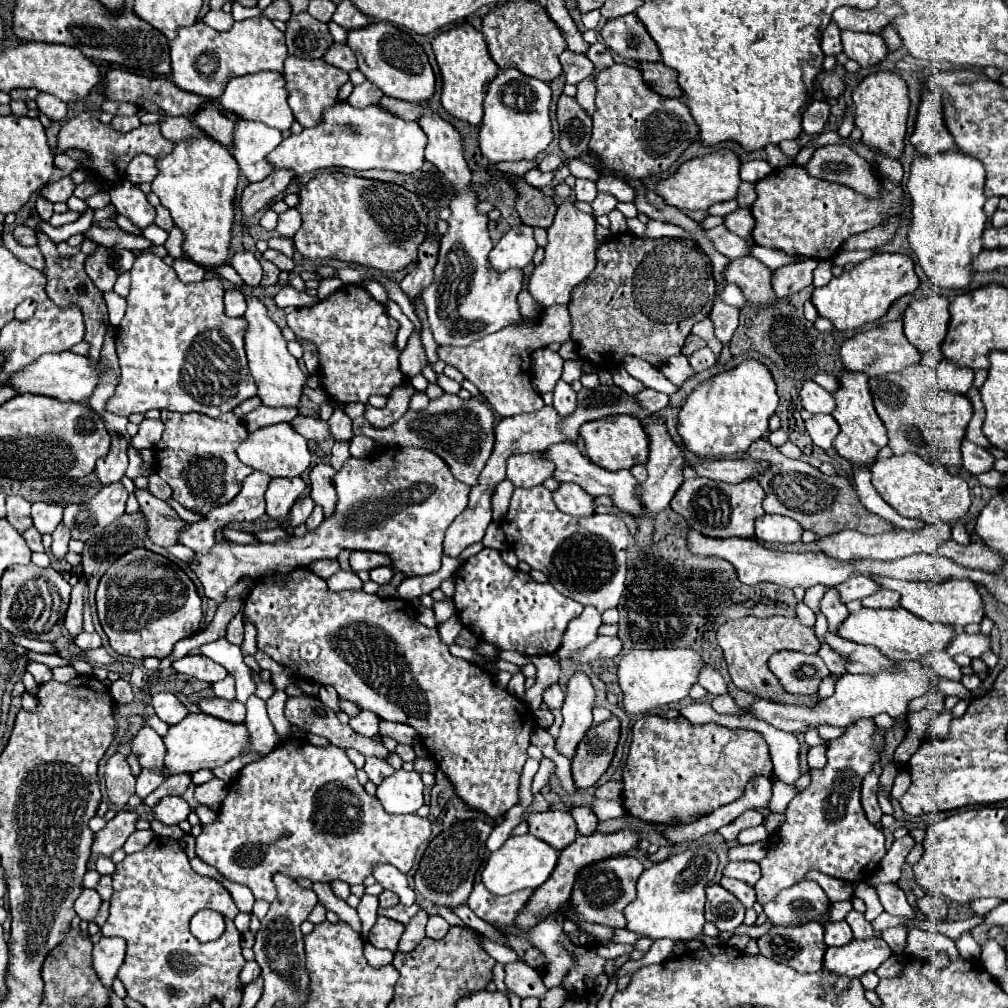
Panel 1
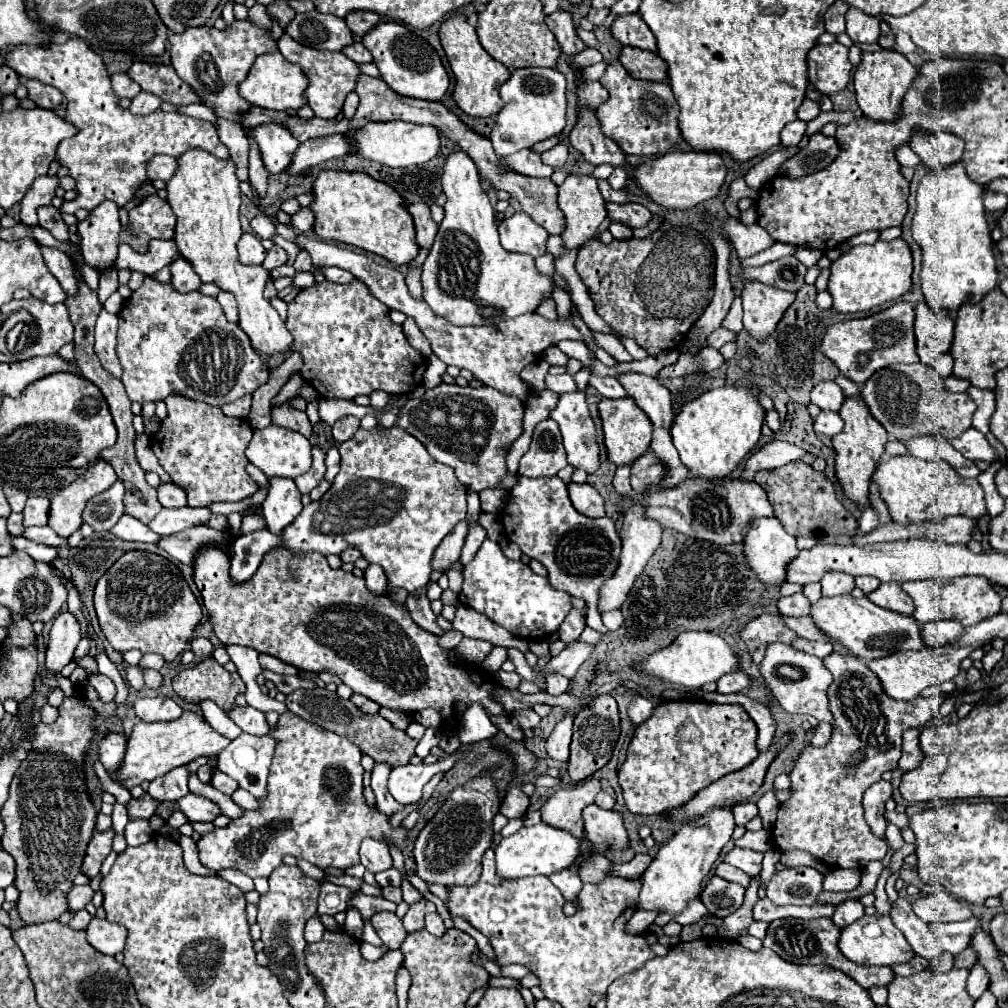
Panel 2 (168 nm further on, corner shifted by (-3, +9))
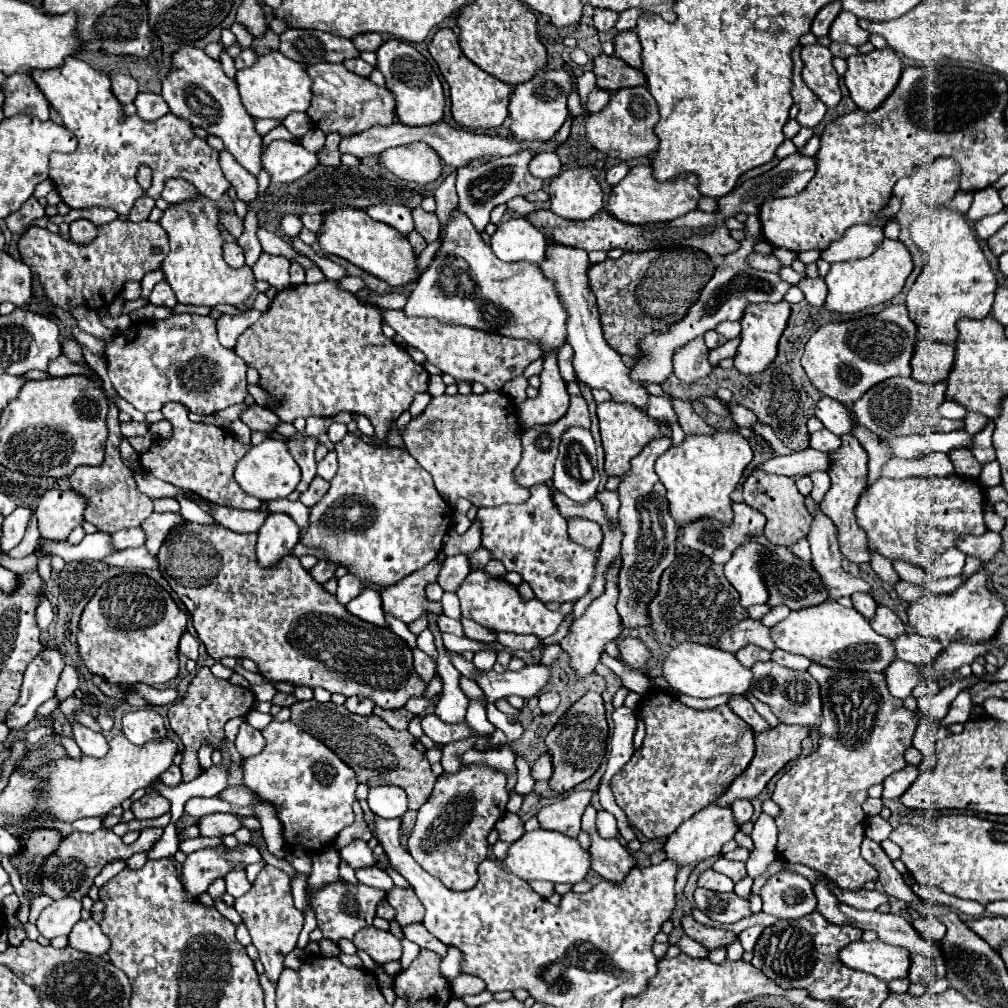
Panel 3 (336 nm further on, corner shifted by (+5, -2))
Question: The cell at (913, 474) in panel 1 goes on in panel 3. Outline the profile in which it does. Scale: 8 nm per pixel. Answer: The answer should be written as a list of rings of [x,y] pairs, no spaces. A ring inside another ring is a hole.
[[[960,475],[908,477],[908,479],[880,477],[868,491],[862,493],[856,505],[856,515],[858,515],[858,525],[868,533],[868,545],[872,549],[876,549],[888,559],[904,559],[908,563],[924,567],[924,563],[932,563],[936,555],[940,555],[940,551],[954,547],[958,535],[962,533],[982,535],[986,531],[982,519],[984,499],[986,499],[984,489],[974,479],[960,477]]]

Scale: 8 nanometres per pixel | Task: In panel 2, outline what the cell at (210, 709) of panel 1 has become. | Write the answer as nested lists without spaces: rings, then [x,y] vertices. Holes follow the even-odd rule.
[[[234,706],[234,710],[232,710],[228,716],[230,716],[246,734],[264,736],[264,734],[268,734],[268,730],[270,730],[270,726],[268,726],[268,722],[266,722],[266,718],[264,718],[264,712],[260,712],[260,710],[256,710],[256,708],[250,708],[250,706],[238,708],[238,706]]]

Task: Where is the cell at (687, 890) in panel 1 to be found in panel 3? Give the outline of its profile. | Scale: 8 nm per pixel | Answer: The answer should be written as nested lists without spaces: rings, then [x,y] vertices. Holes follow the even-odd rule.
[[[708,805],[704,809],[700,809],[700,813],[696,813],[692,819],[684,821],[668,839],[664,845],[664,853],[666,859],[674,861],[678,865],[678,869],[682,865],[692,865],[692,863],[704,863],[710,857],[716,857],[722,849],[724,843],[728,843],[730,839],[734,839],[734,833],[738,831],[734,815],[730,809],[726,807],[716,807],[716,805]]]

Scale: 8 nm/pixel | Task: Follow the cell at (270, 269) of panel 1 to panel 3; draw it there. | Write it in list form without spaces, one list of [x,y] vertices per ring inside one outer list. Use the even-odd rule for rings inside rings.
[[[262,253],[254,265],[254,275],[256,275],[256,279],[272,283],[276,289],[286,289],[286,287],[290,287],[288,269],[290,269],[288,259]]]

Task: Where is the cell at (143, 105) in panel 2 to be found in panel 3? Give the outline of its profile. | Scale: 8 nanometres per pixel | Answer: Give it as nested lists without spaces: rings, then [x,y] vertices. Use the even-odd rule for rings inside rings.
[[[138,93],[134,105],[144,121],[156,121],[168,113],[168,105],[164,103],[162,95],[156,93]]]

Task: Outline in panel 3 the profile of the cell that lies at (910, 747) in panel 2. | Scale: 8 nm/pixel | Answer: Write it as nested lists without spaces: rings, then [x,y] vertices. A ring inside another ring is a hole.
[[[906,765],[904,769],[900,769],[898,773],[892,773],[882,785],[884,785],[884,795],[886,799],[898,799],[918,777],[918,767],[916,765]]]

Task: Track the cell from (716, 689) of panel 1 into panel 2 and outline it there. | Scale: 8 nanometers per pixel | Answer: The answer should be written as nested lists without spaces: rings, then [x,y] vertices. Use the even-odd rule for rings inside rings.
[[[732,672],[726,674],[718,680],[718,692],[722,694],[740,694],[740,692],[748,692],[752,680],[748,678],[748,674],[744,672]]]

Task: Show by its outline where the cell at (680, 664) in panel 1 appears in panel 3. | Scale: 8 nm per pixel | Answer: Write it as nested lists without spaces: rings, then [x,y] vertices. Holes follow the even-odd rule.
[[[684,641],[676,645],[666,657],[662,671],[664,671],[664,679],[672,689],[702,699],[714,695],[744,695],[752,683],[752,671],[740,665],[732,653],[702,643],[692,643],[692,641]]]

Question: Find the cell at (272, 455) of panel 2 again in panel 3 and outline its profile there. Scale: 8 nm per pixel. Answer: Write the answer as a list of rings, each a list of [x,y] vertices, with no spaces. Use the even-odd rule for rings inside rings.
[[[268,437],[260,445],[250,447],[250,451],[236,463],[234,479],[248,495],[254,495],[262,501],[282,499],[282,497],[288,497],[296,489],[296,485],[300,483],[300,467],[292,459],[288,445],[282,439]]]

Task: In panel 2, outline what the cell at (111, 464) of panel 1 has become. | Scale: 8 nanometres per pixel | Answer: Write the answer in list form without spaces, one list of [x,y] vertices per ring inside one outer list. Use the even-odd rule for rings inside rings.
[[[98,460],[98,462],[90,464],[84,476],[76,478],[72,484],[62,488],[50,500],[48,526],[54,528],[60,536],[68,538],[74,530],[78,530],[84,524],[84,520],[82,520],[84,504],[92,496],[108,490],[114,482],[116,482],[116,472],[108,462]]]

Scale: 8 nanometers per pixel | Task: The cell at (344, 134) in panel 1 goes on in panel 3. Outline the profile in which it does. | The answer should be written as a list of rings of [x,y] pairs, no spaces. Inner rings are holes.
[[[410,143],[400,147],[390,147],[384,153],[376,157],[378,165],[386,167],[390,173],[404,181],[416,181],[416,183],[432,183],[440,171],[440,157],[436,151],[432,151],[426,143]]]

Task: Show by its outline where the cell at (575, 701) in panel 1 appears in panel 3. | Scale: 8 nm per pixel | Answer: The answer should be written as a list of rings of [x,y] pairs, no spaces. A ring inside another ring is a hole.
[[[546,751],[542,753],[536,763],[532,765],[532,777],[534,779],[550,779],[554,773],[554,767],[552,767],[552,755]]]

